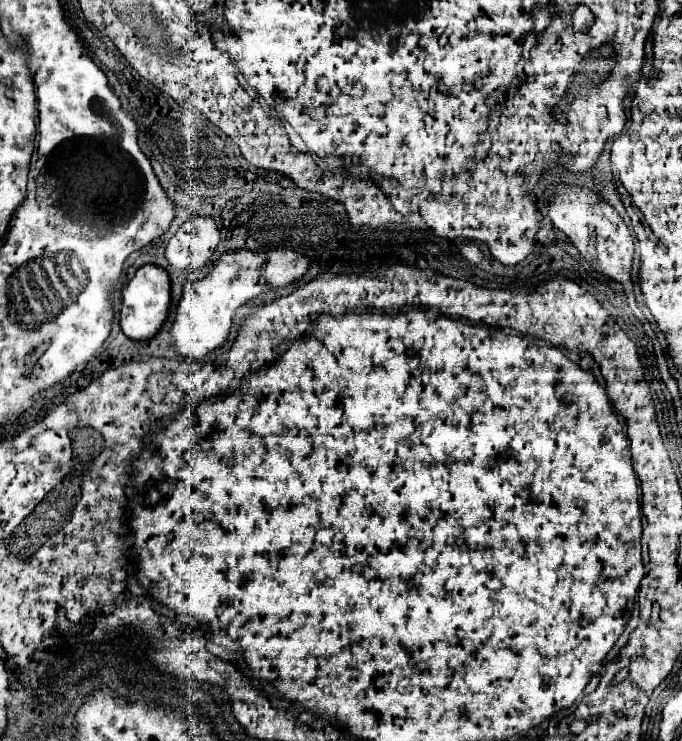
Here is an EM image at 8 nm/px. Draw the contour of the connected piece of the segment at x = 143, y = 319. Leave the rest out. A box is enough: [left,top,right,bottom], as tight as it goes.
[119,264,171,342]

